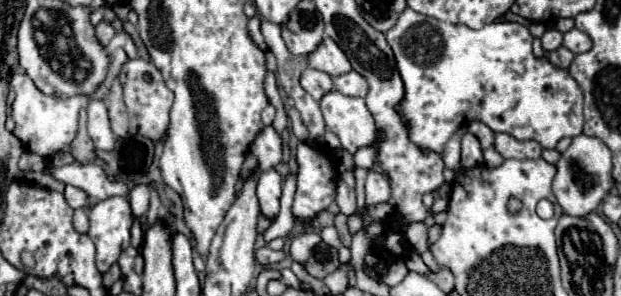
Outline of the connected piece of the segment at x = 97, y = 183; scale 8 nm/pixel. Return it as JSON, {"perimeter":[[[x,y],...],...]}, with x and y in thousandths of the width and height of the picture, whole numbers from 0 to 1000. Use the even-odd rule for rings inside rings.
{"perimeter":[[[114,551],[114,557],[101,557],[95,571],[82,564],[79,591],[101,611],[105,625],[118,625],[134,639],[147,672],[156,672],[156,659],[166,659],[166,645],[185,645],[185,659],[205,659],[208,639],[201,618],[182,618],[172,605],[172,591],[166,584],[166,571],[159,557],[140,551]]]}

